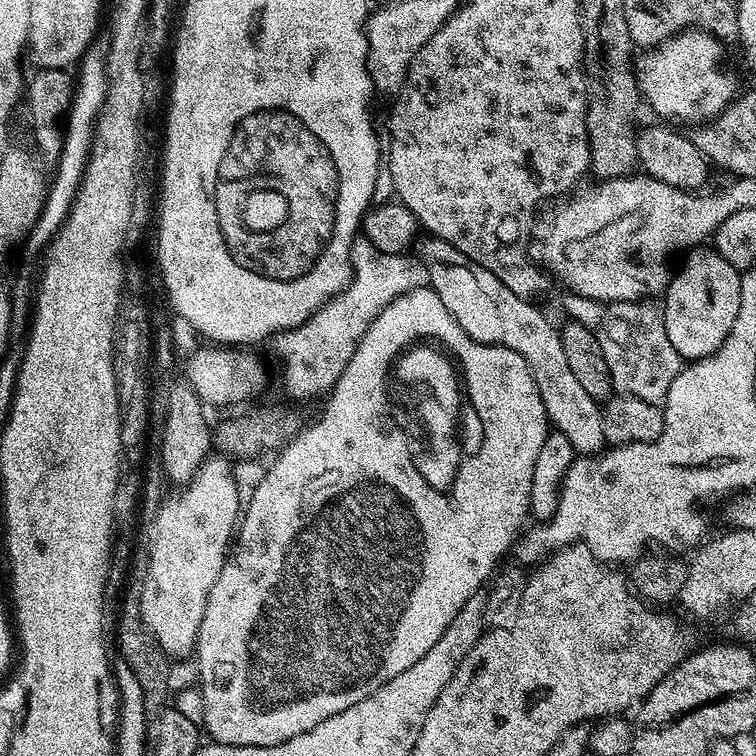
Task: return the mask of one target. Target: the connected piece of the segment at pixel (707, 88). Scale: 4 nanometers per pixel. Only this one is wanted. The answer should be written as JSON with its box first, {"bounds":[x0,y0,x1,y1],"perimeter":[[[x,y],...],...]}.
{"bounds":[634,30,736,126],"perimeter":[[[685,30],[664,40],[655,48],[639,53],[634,64],[636,84],[643,103],[665,121],[685,120],[688,126],[712,120],[736,99],[736,76],[720,65],[722,45],[710,32]]]}

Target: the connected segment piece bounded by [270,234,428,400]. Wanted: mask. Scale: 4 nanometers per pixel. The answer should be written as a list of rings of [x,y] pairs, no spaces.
[[[362,234],[352,243],[352,281],[330,302],[326,302],[302,326],[271,337],[272,352],[280,359],[280,376],[284,379],[284,392],[296,400],[327,394],[338,382],[346,362],[354,358],[362,334],[370,330],[370,322],[402,294],[412,288],[428,287],[426,266],[416,254],[382,254]]]

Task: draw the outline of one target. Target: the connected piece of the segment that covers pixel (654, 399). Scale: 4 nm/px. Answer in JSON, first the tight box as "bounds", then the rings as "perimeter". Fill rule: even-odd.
{"bounds":[595,299,682,405],"perimeter":[[[651,299],[613,300],[607,305],[600,328],[595,329],[606,366],[610,366],[613,393],[642,398],[642,402],[663,405],[670,382],[682,371],[678,350],[666,334],[664,309]]]}

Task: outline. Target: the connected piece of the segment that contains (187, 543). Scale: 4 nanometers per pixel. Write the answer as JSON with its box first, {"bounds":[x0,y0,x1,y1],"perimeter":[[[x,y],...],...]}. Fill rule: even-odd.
{"bounds":[141,455,242,658],"perimeter":[[[209,455],[194,478],[173,494],[167,508],[160,515],[159,536],[153,553],[147,592],[144,592],[144,615],[141,621],[169,658],[184,656],[187,652],[189,655],[195,649],[202,618],[206,614],[206,598],[210,598],[210,590],[214,590],[218,574],[222,574],[222,566],[230,555],[230,545],[242,516],[240,488],[232,477],[232,468],[228,463],[230,460],[227,455]]]}

